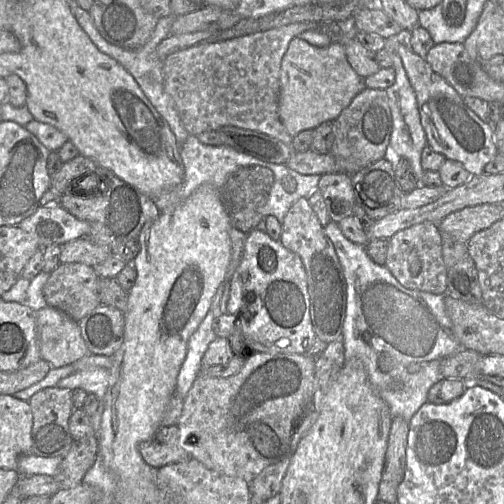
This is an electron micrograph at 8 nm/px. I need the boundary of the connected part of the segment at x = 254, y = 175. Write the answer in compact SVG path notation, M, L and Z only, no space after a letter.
M245 166L229 175L220 197L231 225L245 233L264 220L264 206L274 183L273 172L261 166Z

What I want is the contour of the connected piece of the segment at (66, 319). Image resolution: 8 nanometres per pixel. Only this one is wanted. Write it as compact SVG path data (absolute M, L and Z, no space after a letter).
M46 306L36 312L40 357L53 368L71 364L85 356L92 355L87 348L79 324L66 313Z

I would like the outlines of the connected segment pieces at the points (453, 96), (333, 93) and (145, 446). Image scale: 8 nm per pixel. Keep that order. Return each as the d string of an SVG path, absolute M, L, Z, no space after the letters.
M398 40L397 53L416 95L427 145L446 159L460 162L471 174L483 173L485 165L498 153L493 125L470 110L464 104L463 97L443 77L435 73L425 58L416 54L406 42Z
M299 37L293 38L282 58L280 67L278 113L282 124L294 137L303 130L315 129L325 121L334 121L353 98L366 88L364 79L349 64L342 42L331 42L326 47L316 47Z
M162 425L152 439L138 445L138 450L146 464L154 469L184 462L189 458L179 444L177 425Z

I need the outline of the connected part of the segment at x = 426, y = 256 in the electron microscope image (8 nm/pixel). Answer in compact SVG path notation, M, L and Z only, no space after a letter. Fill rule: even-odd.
M425 221L396 232L388 240L385 266L395 279L407 289L446 295L447 268L442 257L441 232L438 223ZM412 251L417 252L421 261L421 271L418 275L412 275L409 268L409 255Z

